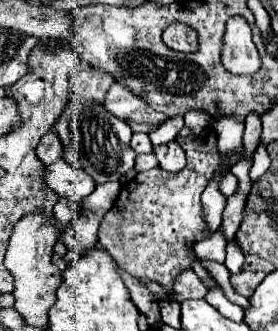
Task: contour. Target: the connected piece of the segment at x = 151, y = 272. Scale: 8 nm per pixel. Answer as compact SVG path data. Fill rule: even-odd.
M182 128L176 138L174 138L184 152L188 154L188 162L186 166L176 173L164 172L161 168L153 168L152 170L138 173L132 182L126 182L120 190L118 200L114 202L112 210L104 216L102 224L100 224L100 246L104 246L110 256L114 256L114 260L118 262L118 266L122 266L126 272L130 272L136 280L154 280L166 288L172 288L174 278L190 268L190 262L194 258L194 254L188 252L188 244L194 244L202 238L206 238L206 226L202 220L202 208L200 208L200 196L206 188L206 184L224 170L224 160L222 154L216 146L216 132L214 130L202 130L200 134L194 134L190 128Z

